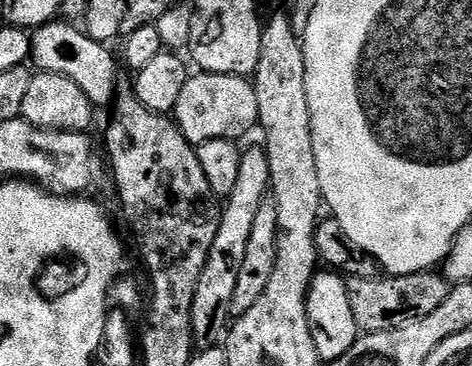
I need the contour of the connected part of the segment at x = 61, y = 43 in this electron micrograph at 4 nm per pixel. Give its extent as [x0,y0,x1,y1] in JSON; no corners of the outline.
[31,21,119,108]

